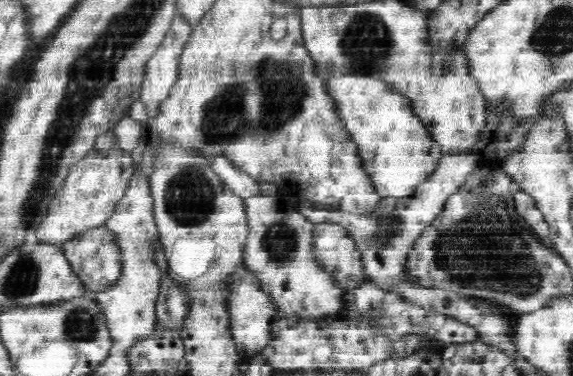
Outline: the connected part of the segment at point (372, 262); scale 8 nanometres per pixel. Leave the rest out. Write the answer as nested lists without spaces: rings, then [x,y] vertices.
[[[471,151],[447,153],[442,156],[437,170],[416,188],[415,193],[407,196],[379,196],[371,212],[327,210],[315,206],[307,198],[295,198],[295,210],[307,216],[311,223],[329,220],[329,222],[337,222],[347,230],[355,243],[355,249],[359,252],[359,263],[361,263],[365,283],[373,283],[386,293],[397,295],[397,299],[403,299],[421,308],[456,316],[462,322],[476,326],[481,332],[480,336],[483,336],[483,341],[496,346],[501,352],[511,354],[516,352],[516,348],[512,339],[512,329],[504,311],[493,314],[481,313],[478,307],[473,306],[463,294],[448,288],[427,288],[420,283],[418,276],[408,266],[411,249],[418,242],[418,238],[436,220],[447,198],[457,192],[457,188],[466,182],[467,176],[478,168],[478,164],[477,155]]]

